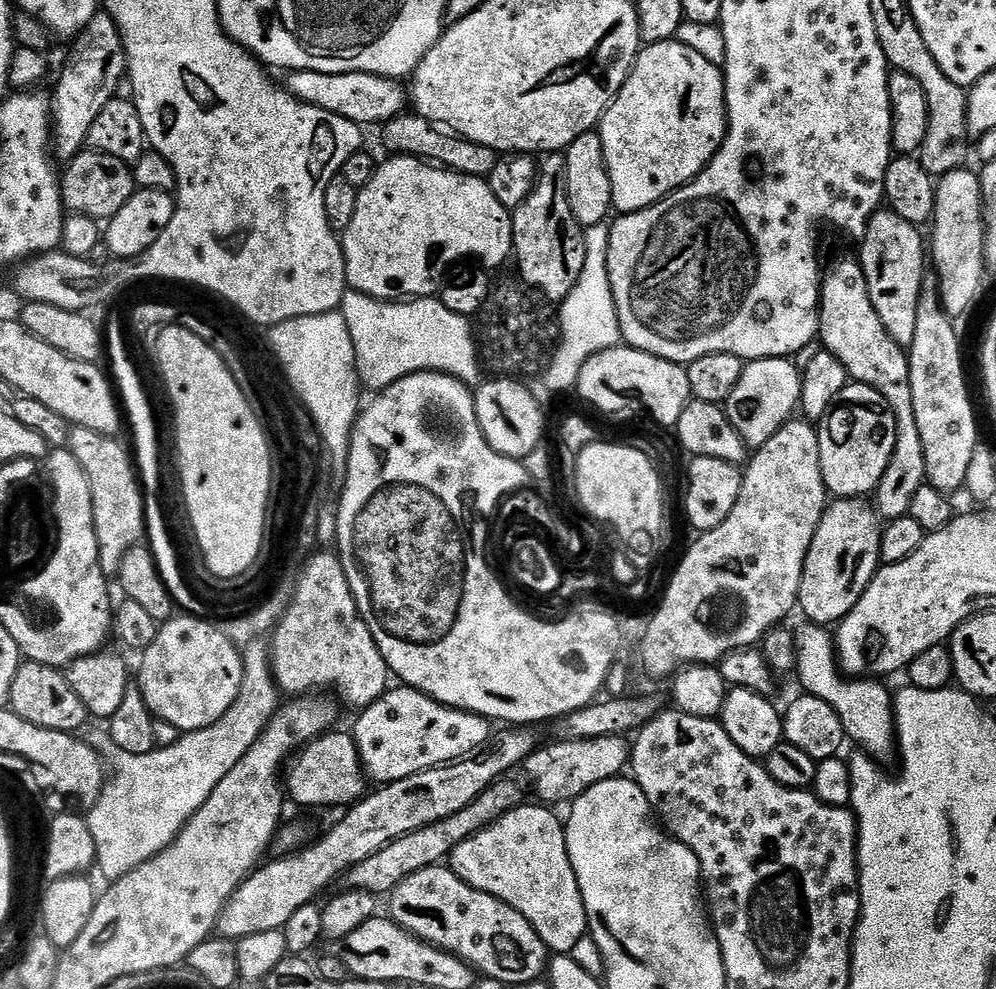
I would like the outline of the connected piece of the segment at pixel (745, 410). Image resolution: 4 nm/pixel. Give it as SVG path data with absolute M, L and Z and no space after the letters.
M782 356L769 360L749 360L742 370L742 378L738 378L738 386L734 386L729 394L726 401L728 417L749 449L755 450L770 442L770 438L774 438L780 427L793 419L799 409L802 372L792 363L791 359Z

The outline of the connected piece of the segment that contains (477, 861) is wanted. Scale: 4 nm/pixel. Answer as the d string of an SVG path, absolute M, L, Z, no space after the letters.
M525 803L498 818L481 832L474 833L470 838L452 851L450 867L458 879L466 882L471 888L482 890L518 910L530 926L542 938L542 942L552 954L570 954L578 940L589 935L588 915L582 898L582 890L578 886L578 878L574 874L574 866L570 862L570 854L566 846L565 825L555 816L553 809L539 803Z

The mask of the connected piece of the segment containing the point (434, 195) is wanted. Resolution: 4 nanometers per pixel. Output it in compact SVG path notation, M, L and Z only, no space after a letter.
M389 155L388 161L381 163L376 173L366 182L366 186L356 193L356 213L350 221L350 226L342 234L342 247L344 249L344 265L348 275L348 288L372 296L380 301L403 301L405 298L435 297L442 281L445 279L444 271L455 260L463 256L473 256L485 269L499 270L507 256L512 253L512 212L494 196L487 179L479 176L466 176L460 172L451 171L435 163L425 162L418 156Z

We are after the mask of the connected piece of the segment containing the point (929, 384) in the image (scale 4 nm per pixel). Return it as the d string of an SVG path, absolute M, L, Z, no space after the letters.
M925 279L918 302L918 326L914 330L914 342L910 345L910 390L914 402L914 418L918 422L918 434L922 438L924 474L927 483L939 492L953 494L961 491L966 482L966 470L970 470L970 458L978 443L976 437L976 412L968 397L968 384L964 381L964 356L960 353L960 336L956 333L953 317L944 311L938 284L935 279Z

